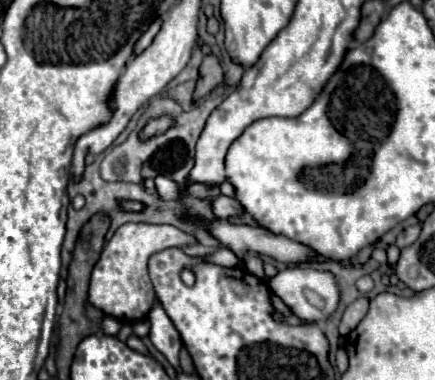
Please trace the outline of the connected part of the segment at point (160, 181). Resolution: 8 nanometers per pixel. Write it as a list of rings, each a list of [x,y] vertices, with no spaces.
[[[159,175],[154,179],[154,183],[160,198],[164,198],[164,200],[176,200],[178,198],[178,186],[170,180],[169,176]]]

